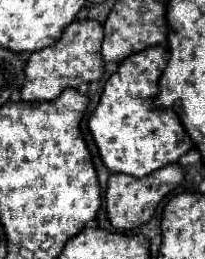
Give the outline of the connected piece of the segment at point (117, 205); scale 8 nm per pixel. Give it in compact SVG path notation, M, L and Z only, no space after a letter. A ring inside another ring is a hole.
M166 165L164 169L158 169L152 173L152 177L128 177L122 173L114 173L108 179L108 191L106 191L106 207L108 207L108 219L116 229L128 231L138 229L140 225L148 223L160 205L160 201L174 191L184 181L184 167L178 165Z

